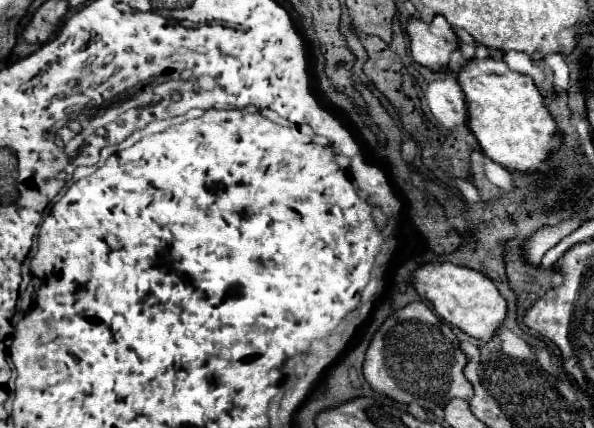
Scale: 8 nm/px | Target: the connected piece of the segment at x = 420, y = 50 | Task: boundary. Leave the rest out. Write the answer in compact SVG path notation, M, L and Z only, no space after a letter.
M418 18L406 22L410 36L412 58L432 72L450 70L450 56L458 52L460 38L444 18L434 18L432 24L424 24Z

